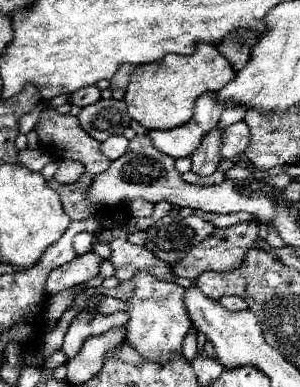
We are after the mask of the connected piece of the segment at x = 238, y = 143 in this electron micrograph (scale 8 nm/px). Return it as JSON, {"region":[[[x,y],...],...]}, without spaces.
{"region":[[[235,122],[223,130],[221,156],[235,158],[237,154],[241,154],[247,148],[247,144],[249,144],[249,126],[245,122]]]}

